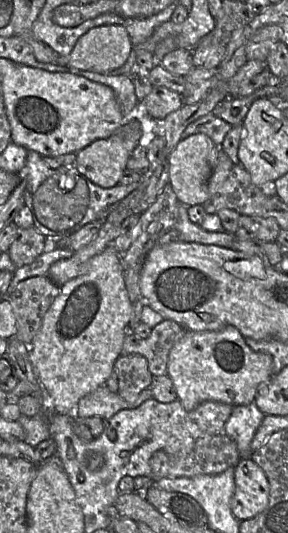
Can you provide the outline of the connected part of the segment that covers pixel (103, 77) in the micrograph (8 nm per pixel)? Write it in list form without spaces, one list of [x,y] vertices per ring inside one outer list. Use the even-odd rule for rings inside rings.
[[[73,68],[68,70],[69,72],[85,77],[90,81],[97,82],[112,88],[119,104],[121,105],[124,116],[129,114],[136,107],[138,100],[135,94],[134,85],[129,75],[99,74]]]

